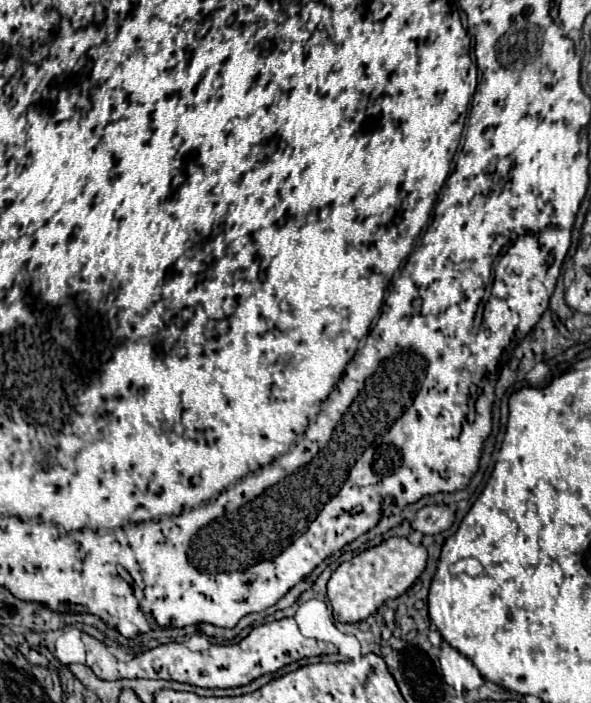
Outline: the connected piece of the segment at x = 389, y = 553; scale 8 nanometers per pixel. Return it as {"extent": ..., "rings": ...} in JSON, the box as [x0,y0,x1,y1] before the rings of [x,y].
{"extent":[328,537,428,623],"rings":[[[392,537],[372,547],[350,561],[344,561],[328,581],[328,601],[334,619],[340,623],[358,623],[376,613],[386,601],[406,593],[406,589],[420,577],[426,567],[428,553],[422,545],[412,545],[404,537]]]}

